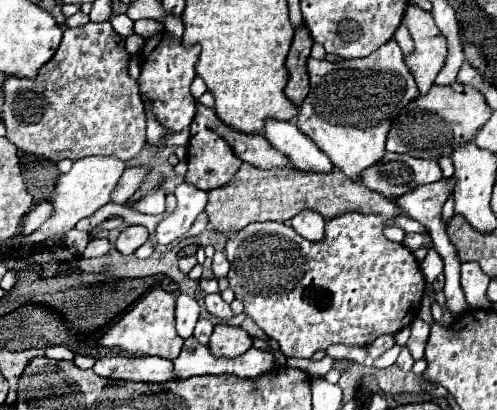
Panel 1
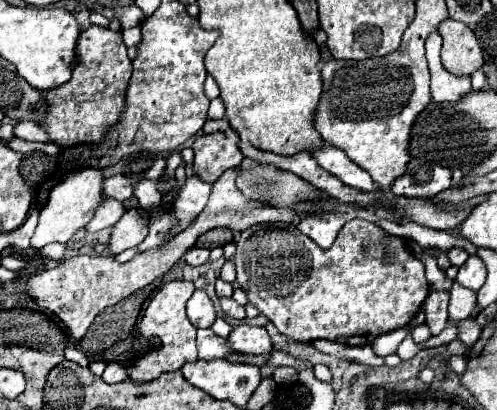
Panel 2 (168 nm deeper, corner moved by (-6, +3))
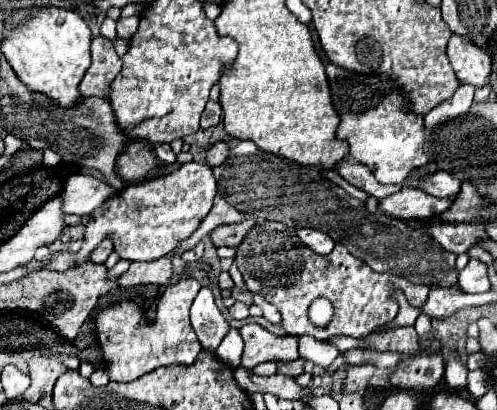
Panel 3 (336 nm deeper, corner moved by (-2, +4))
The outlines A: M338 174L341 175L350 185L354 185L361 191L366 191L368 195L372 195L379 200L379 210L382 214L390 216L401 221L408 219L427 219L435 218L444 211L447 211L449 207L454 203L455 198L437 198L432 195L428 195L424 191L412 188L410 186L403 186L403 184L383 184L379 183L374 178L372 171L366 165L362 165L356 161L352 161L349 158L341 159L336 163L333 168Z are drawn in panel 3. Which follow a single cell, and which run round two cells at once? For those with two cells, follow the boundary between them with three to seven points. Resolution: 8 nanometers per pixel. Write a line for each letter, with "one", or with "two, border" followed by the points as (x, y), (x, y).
A: two, border (403, 186), (400, 190), (378, 199)

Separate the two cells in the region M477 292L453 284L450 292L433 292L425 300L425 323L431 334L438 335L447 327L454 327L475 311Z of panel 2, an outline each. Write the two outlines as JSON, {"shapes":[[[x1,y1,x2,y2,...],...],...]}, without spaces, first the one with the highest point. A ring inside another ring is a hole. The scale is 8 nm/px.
{"shapes":[[[455,283,449,295,447,327,454,327,454,324,466,320,475,311,477,292]],[[433,292,425,300,425,323,431,334,438,335,447,328,449,292]]]}

